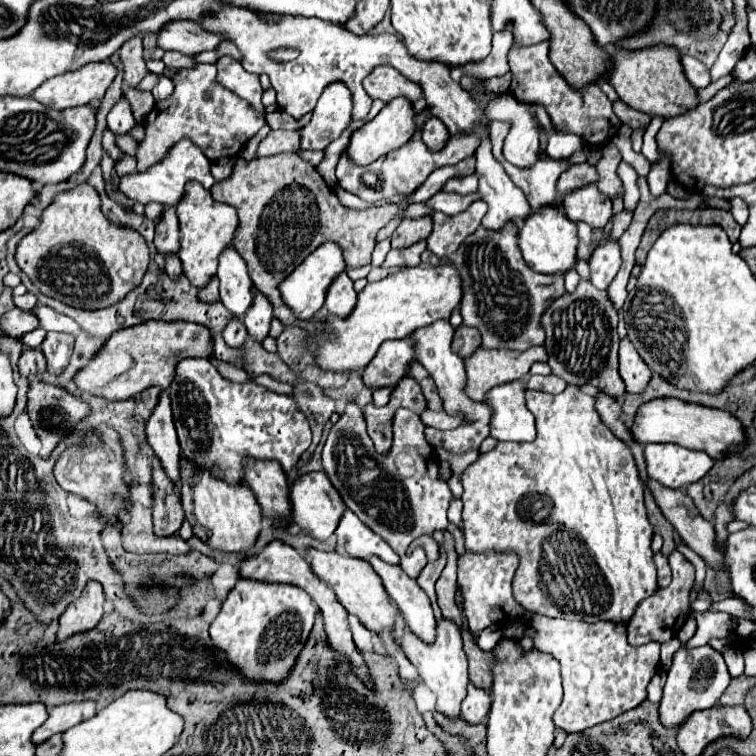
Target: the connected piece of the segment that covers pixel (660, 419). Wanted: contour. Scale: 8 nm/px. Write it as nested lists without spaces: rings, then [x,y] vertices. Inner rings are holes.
[[[654,398],[644,402],[630,428],[634,442],[646,446],[652,442],[674,442],[690,450],[702,450],[710,458],[722,458],[726,450],[734,450],[742,442],[742,424],[726,410],[708,408],[696,402],[684,402],[680,398]]]

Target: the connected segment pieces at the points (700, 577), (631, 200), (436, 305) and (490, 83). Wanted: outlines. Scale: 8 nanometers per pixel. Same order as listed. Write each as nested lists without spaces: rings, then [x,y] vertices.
[[[685,544],[677,545],[676,550],[682,553],[695,568],[695,581],[690,591],[690,602],[697,599],[697,594],[703,587],[706,576],[706,564],[694,551],[688,548]]]
[[[620,162],[618,176],[620,176],[622,184],[624,184],[624,192],[628,192],[628,200],[624,200],[624,208],[634,210],[636,204],[638,204],[638,198],[640,198],[640,192],[638,192],[638,186],[636,186],[638,174],[632,170],[632,166],[628,166],[626,162]]]
[[[452,264],[402,268],[378,282],[366,284],[366,288],[358,292],[358,302],[348,316],[340,318],[334,314],[326,314],[324,318],[320,318],[316,314],[310,320],[314,324],[314,332],[304,330],[304,338],[310,340],[308,350],[314,354],[314,360],[322,370],[362,370],[374,358],[378,346],[384,340],[406,338],[416,328],[428,326],[440,318],[450,318],[450,312],[460,304],[460,298],[460,278]]]
[[[510,72],[506,73],[502,77],[494,77],[491,79],[486,79],[482,83],[482,89],[488,89],[493,92],[506,92],[508,91],[511,82]]]

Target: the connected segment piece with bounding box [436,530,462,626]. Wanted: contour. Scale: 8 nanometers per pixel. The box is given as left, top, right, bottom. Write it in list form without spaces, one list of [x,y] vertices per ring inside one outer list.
[[[448,530],[442,532],[444,542],[442,550],[446,552],[446,566],[442,570],[442,576],[436,582],[436,596],[438,596],[438,606],[446,618],[452,618],[458,626],[462,626],[462,616],[460,610],[454,602],[454,592],[456,592],[456,568],[458,568],[458,554],[454,550],[454,538]]]

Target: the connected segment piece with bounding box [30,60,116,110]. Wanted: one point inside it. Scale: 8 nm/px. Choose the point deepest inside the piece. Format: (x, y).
(87, 84)

